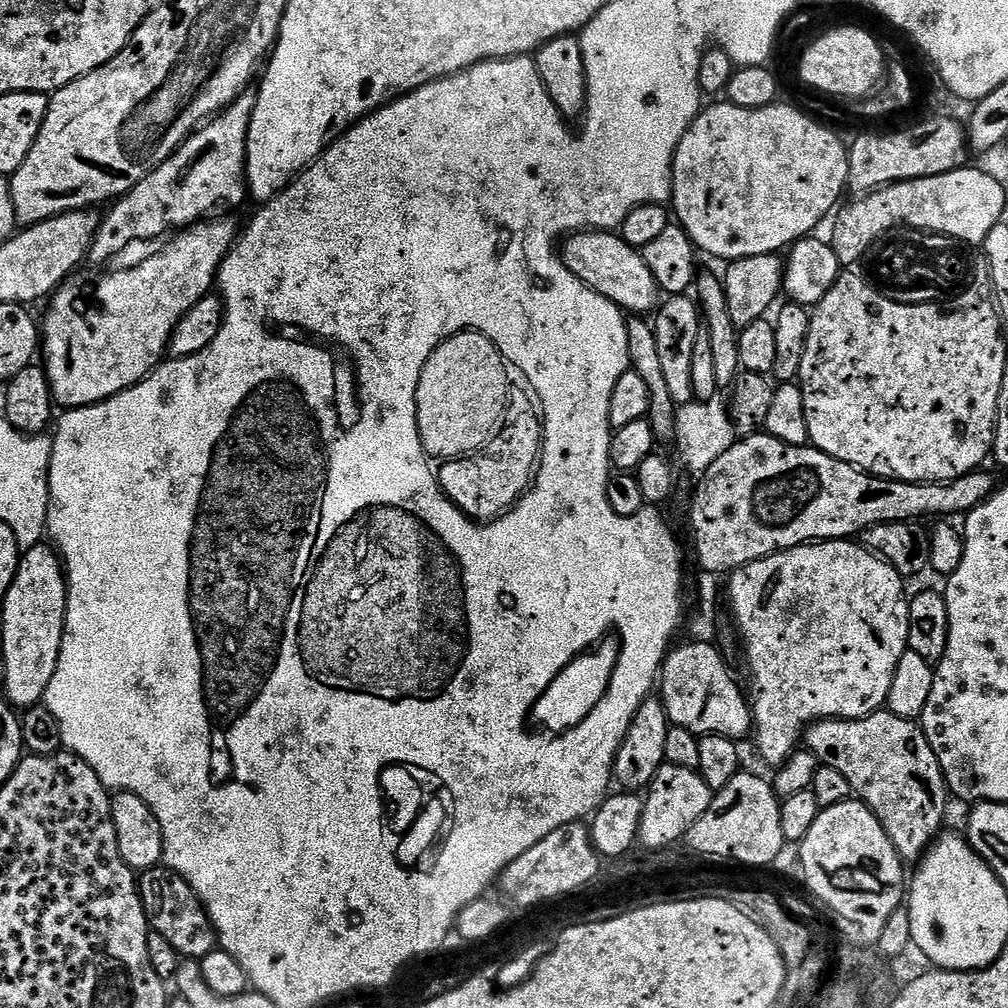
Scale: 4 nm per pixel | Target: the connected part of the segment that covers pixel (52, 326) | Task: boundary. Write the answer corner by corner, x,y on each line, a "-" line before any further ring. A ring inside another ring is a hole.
209,218
199,224
193,224
177,231
175,236
176,241
165,252
160,252
157,256
152,256
149,260
142,261
137,268
124,268
121,272
108,272
101,280
96,276
73,274
56,289
50,303
47,305
47,307
49,306
48,317
42,320
42,360
44,356
42,364
47,371
48,381
52,387
53,401
59,407
61,404
61,409
85,408
91,404
101,404
102,401
110,399
114,394
134,386
140,380
145,380
158,367
161,361
165,359
168,350
168,340
172,337
172,332
178,326
178,322
186,314
186,310
190,310
190,306
194,306
201,298
213,291
220,274
220,263
232,251
232,246
238,239
238,228
236,232
236,224
232,221
232,218

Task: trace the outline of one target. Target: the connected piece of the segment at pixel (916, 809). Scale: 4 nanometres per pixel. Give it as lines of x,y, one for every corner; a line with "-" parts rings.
887,710
871,712
857,720
817,720
807,729
806,748
820,759
821,765
834,766
834,770
839,770
846,782
850,782
853,793
864,801
864,805
878,818
878,822
882,822
901,860
923,860
924,853
932,847
945,827
944,811
948,808
950,793
948,785
944,783
944,771
917,721
898,718

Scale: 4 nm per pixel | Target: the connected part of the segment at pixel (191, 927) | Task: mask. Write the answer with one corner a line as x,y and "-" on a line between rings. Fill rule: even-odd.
167,866
148,868
139,873
138,883
149,929
162,934
181,957
201,961
206,954
217,951
218,937
210,914
198,894
194,894
192,887
177,872

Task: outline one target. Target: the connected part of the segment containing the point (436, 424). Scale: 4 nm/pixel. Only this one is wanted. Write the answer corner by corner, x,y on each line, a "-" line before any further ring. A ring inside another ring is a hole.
480,336
443,341
427,359
416,391
416,417
424,452
431,459
445,460
459,459
470,448
480,448
480,442
490,434
500,416
502,402
504,372
490,344
-
460,368
466,371
462,373

